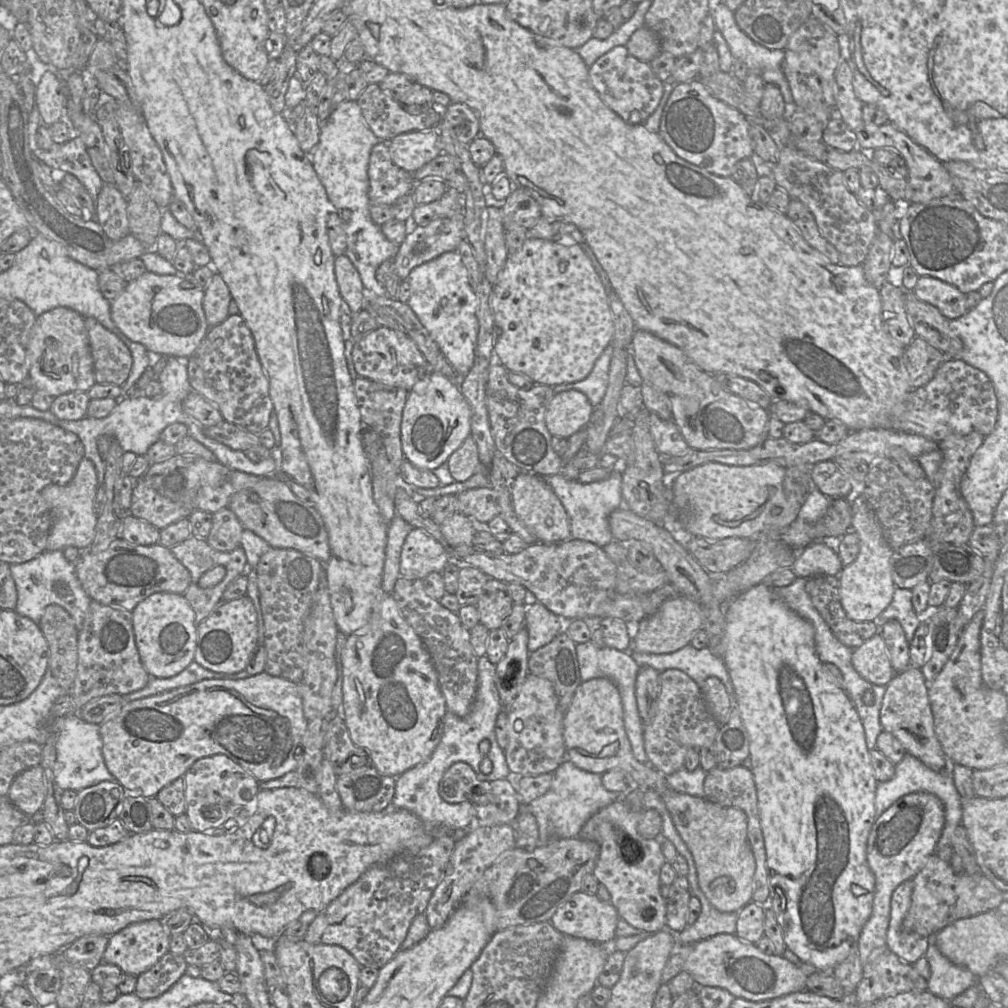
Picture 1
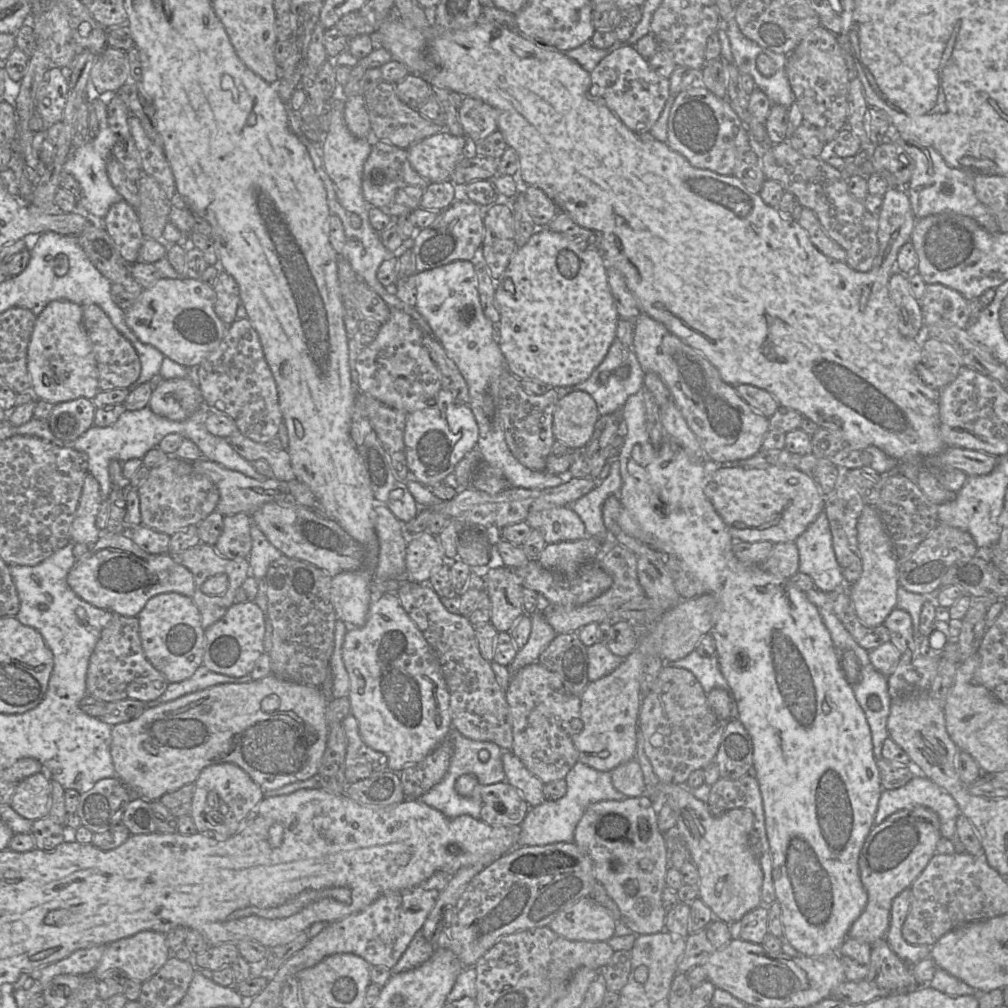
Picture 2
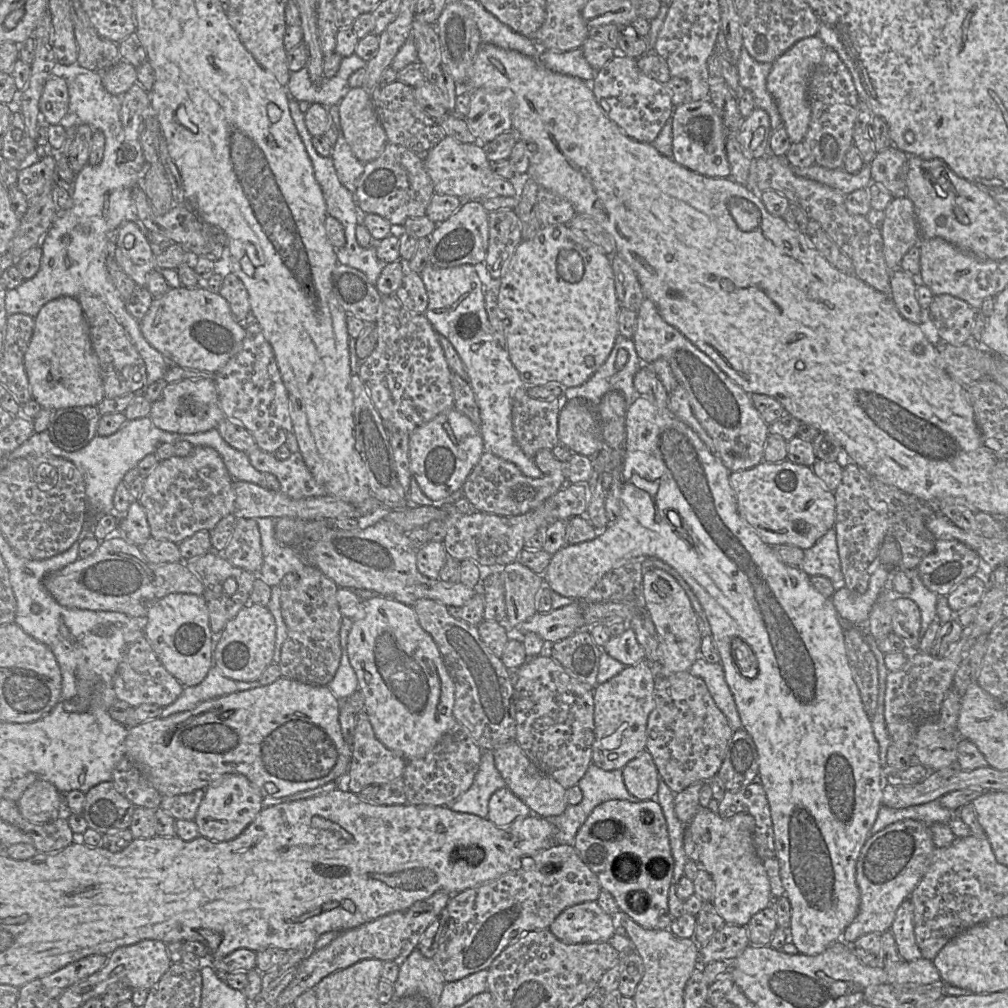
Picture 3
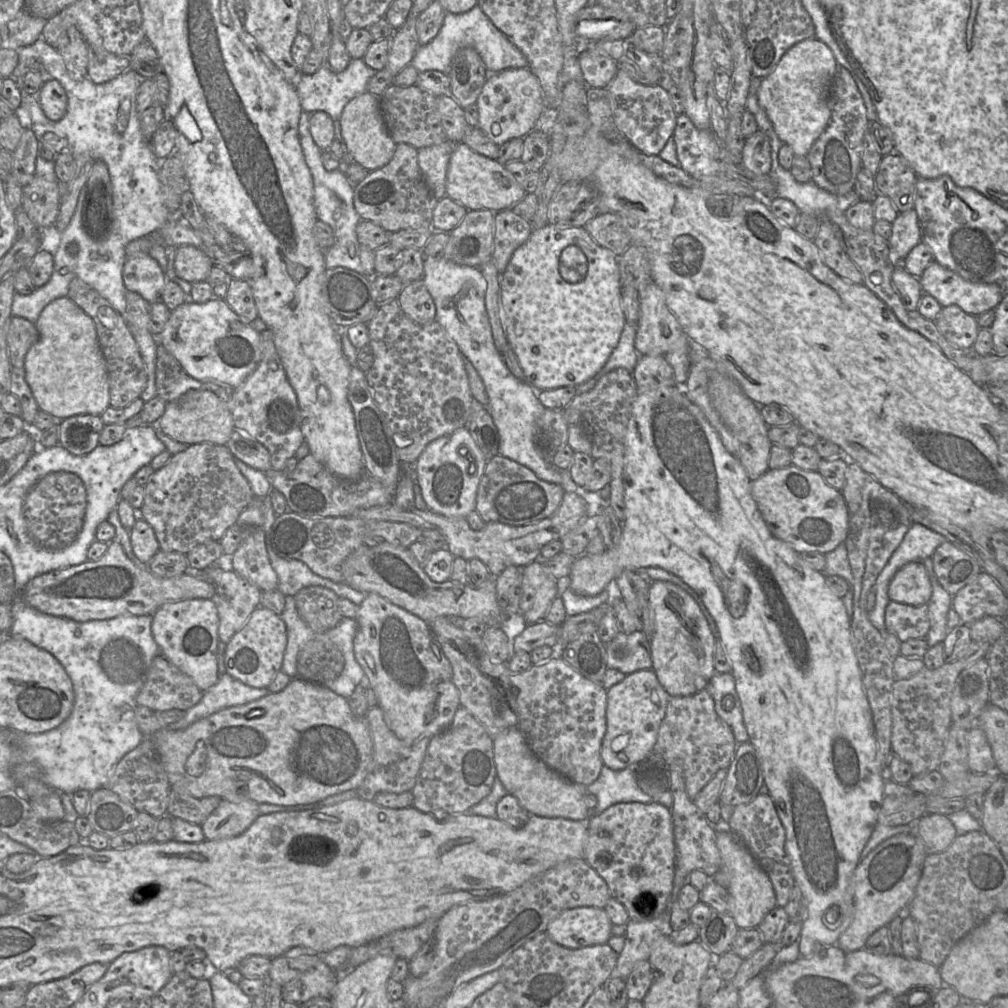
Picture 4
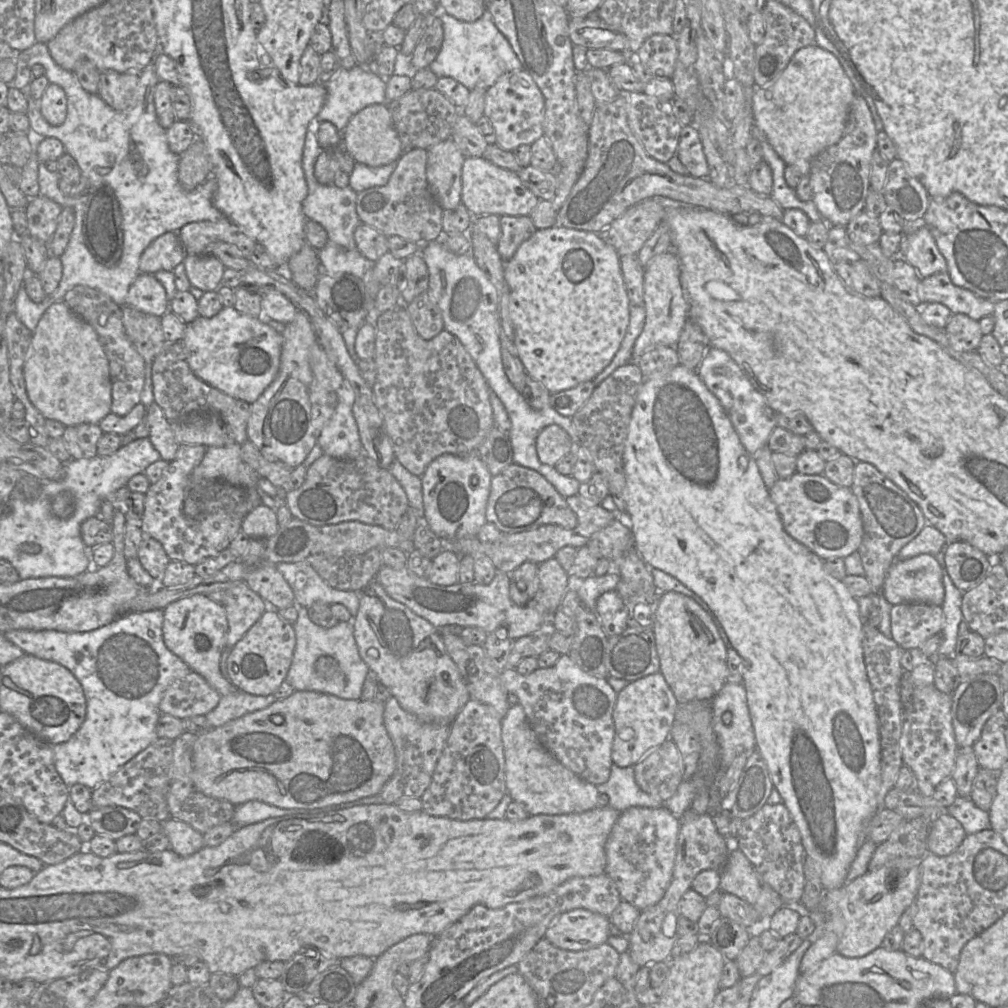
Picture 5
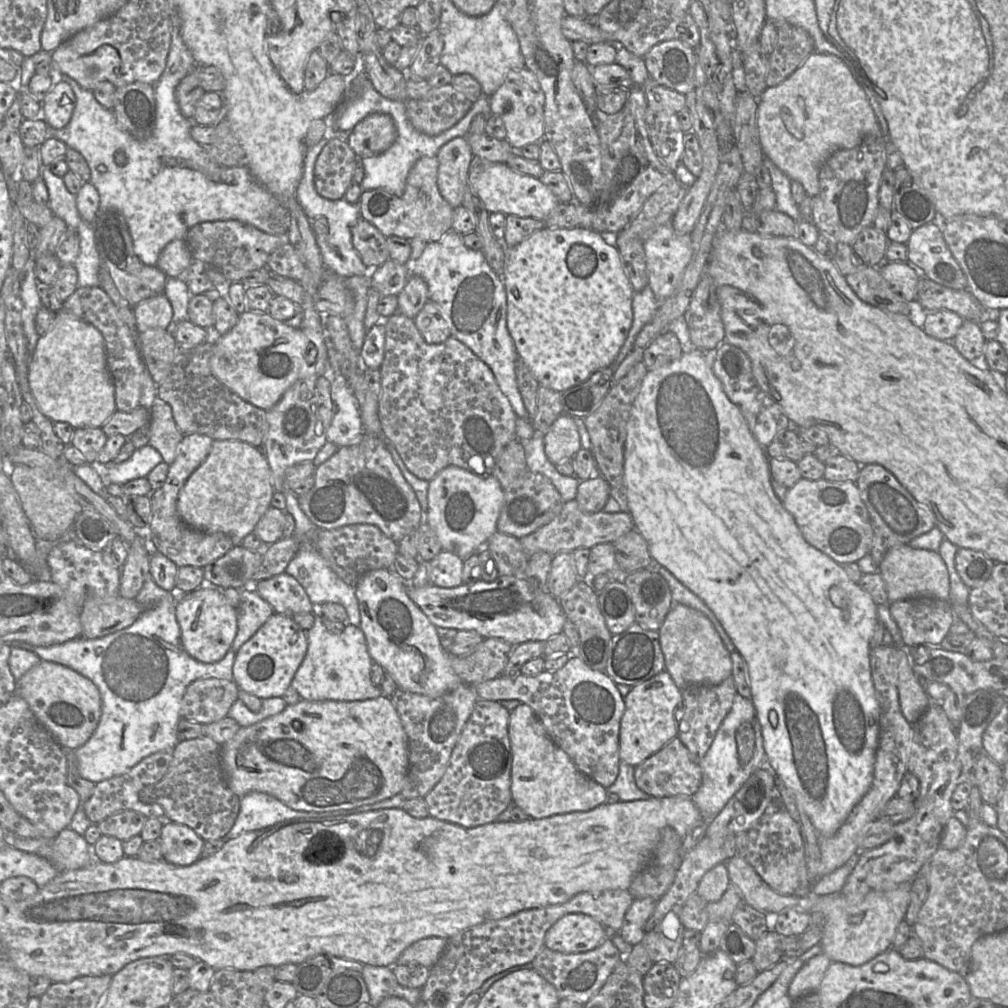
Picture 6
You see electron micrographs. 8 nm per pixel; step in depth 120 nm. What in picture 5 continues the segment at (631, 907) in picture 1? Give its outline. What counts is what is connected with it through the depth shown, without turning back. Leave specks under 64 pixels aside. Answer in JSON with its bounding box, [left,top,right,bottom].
[605,806,680,911]

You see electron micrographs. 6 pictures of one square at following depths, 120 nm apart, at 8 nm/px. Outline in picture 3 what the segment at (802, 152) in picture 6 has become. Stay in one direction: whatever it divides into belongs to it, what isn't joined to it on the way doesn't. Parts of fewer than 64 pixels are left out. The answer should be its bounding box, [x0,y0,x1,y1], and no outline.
[766,36,826,143]

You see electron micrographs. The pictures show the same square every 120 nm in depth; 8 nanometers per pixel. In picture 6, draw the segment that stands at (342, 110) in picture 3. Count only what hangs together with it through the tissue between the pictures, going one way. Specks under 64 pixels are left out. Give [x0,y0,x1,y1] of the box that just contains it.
[348,113,397,158]

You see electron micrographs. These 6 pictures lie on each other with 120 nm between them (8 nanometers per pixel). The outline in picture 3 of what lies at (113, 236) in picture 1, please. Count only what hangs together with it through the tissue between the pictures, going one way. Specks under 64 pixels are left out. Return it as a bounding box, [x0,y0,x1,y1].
[115,221,157,287]

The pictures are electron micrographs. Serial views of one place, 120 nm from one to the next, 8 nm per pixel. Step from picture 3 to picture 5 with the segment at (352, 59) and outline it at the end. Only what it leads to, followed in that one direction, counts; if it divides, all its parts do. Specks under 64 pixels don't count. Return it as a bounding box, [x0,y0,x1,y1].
[315,64,387,130]

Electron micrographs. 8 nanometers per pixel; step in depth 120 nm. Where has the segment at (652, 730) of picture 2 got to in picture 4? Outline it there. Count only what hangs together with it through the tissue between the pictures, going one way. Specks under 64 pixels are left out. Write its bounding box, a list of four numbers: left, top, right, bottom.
[652,689,737,800]

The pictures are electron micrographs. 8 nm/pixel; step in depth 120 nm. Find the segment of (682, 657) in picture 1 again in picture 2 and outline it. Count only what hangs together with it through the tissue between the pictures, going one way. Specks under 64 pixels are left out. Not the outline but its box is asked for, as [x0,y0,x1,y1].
[665,650,733,703]

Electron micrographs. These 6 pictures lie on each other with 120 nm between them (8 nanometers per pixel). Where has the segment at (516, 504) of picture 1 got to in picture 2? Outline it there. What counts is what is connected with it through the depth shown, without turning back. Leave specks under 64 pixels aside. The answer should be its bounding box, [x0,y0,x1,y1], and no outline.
[525,506,588,544]

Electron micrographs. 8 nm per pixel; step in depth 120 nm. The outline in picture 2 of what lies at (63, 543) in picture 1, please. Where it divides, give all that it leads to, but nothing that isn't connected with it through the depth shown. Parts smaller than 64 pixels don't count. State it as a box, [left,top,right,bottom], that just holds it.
[70,473,103,545]

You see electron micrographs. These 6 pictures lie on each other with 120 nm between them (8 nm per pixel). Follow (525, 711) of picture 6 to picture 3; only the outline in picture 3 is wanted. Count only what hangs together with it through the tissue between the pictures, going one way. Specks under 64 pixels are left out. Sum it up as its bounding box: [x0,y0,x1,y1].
[493,740,568,818]

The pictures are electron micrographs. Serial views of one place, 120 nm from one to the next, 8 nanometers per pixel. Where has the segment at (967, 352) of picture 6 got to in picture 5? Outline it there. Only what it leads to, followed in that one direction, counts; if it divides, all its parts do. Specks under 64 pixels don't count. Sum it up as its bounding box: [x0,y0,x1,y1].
[944,314,983,351]

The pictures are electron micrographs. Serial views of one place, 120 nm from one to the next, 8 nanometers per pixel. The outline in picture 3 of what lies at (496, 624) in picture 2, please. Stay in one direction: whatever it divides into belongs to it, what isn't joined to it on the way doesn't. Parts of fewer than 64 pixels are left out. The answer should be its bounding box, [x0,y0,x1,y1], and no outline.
[500,561,545,628]

